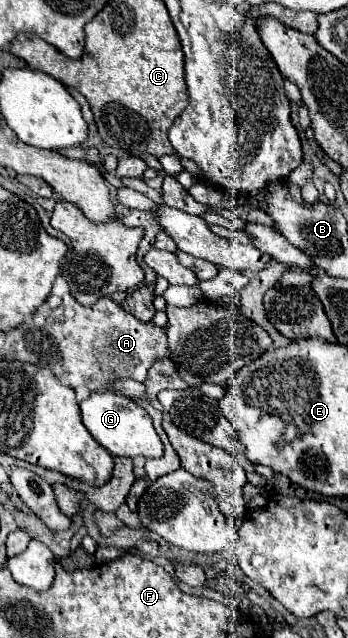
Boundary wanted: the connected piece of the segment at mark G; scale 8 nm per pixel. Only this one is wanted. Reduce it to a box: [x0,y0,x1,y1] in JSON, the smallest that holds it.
[79,390,163,458]

